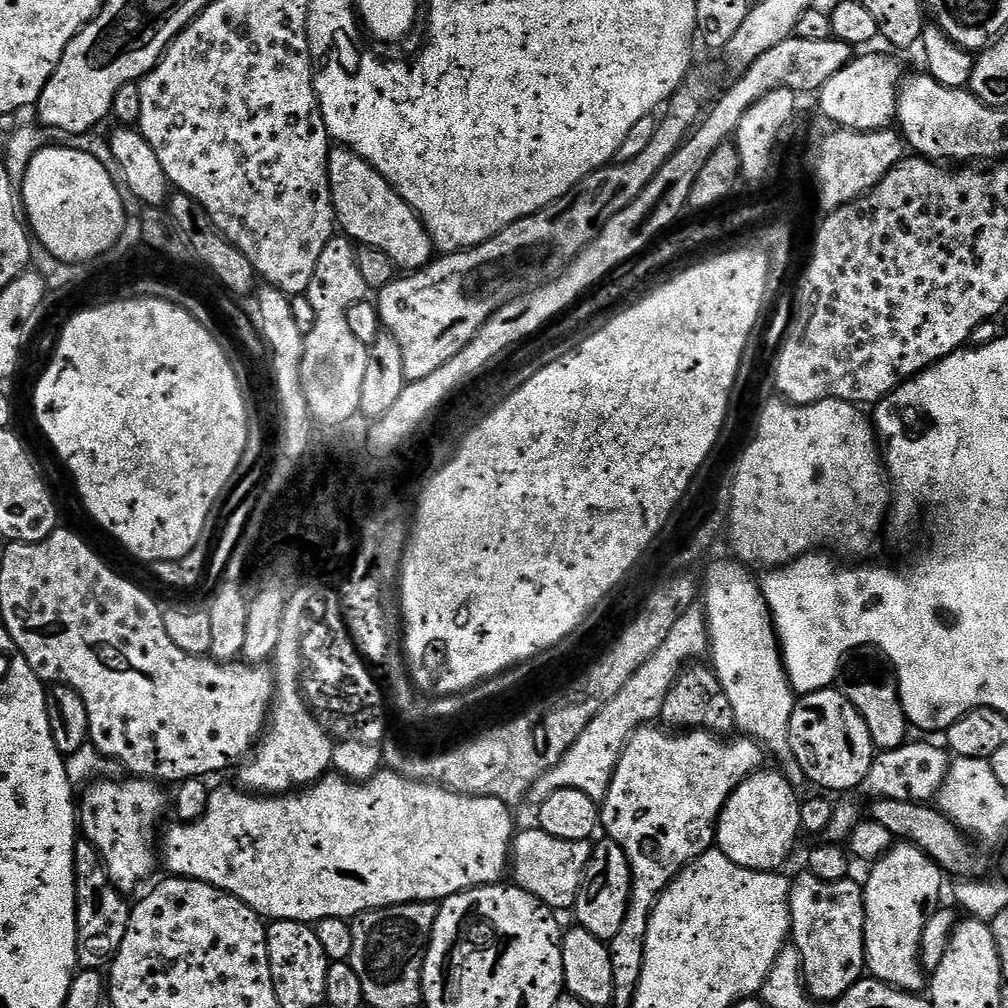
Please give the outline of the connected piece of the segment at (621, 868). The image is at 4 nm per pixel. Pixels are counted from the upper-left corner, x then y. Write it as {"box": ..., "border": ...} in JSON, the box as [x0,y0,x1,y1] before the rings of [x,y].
{"box":[575,838,632,941],"border":[[[607,838],[601,839],[601,844],[597,843],[590,854],[590,862],[586,866],[586,874],[582,878],[582,886],[578,890],[575,923],[579,927],[590,930],[594,938],[602,941],[609,941],[618,934],[622,927],[622,918],[626,918],[628,909],[628,899],[632,889],[632,871],[630,862],[626,862],[626,854],[618,842]]]}

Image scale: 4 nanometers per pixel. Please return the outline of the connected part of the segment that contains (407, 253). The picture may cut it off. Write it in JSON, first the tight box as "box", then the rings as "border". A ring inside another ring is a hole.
{"box":[328,147,432,270],"border":[[[333,147],[328,154],[328,181],[334,216],[339,227],[340,224],[344,227],[341,228],[343,235],[357,245],[369,244],[382,250],[382,254],[390,254],[400,270],[419,270],[432,263],[432,235],[428,233],[419,214],[362,157],[349,148]]]}

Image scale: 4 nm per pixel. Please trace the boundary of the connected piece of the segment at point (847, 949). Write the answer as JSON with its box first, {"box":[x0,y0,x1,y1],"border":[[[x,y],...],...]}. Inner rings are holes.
{"box":[790,870,865,1006],"border":[[[807,870],[791,877],[790,942],[800,951],[804,967],[804,986],[813,1000],[828,1006],[841,1000],[865,975],[864,963],[864,890],[855,878],[822,882]]]}

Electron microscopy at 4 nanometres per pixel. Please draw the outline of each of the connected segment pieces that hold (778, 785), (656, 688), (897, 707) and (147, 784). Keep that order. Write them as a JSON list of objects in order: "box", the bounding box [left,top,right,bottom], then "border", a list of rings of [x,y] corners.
[{"box":[715,770,801,872],"border":[[[761,770],[746,777],[738,787],[728,796],[728,801],[724,803],[724,809],[720,812],[720,820],[716,824],[715,847],[730,862],[734,862],[743,868],[758,870],[759,872],[775,872],[783,869],[784,863],[788,860],[788,855],[792,852],[792,847],[796,844],[796,835],[801,835],[800,826],[800,802],[801,797],[796,789],[790,786],[790,782],[779,770]]]},{"box":[530,603,709,806],"border":[[[699,603],[691,604],[686,614],[682,614],[682,618],[674,622],[670,634],[666,634],[666,642],[662,642],[662,646],[658,646],[658,650],[654,650],[654,654],[646,658],[634,678],[630,678],[630,682],[626,682],[626,686],[622,686],[622,690],[618,690],[618,694],[614,694],[614,698],[610,698],[610,702],[606,702],[606,706],[598,710],[590,726],[586,726],[586,730],[578,734],[578,742],[574,742],[574,746],[570,746],[570,750],[562,754],[554,767],[546,769],[532,783],[530,800],[533,800],[533,805],[539,806],[543,800],[550,798],[550,794],[554,794],[554,790],[582,790],[582,794],[590,799],[604,801],[610,790],[614,770],[632,733],[641,726],[660,720],[662,702],[666,702],[666,694],[670,694],[674,682],[686,665],[707,657],[709,652],[708,623],[703,607]]]},{"box":[834,650,910,752],"border":[[[860,650],[849,655],[841,663],[834,684],[838,691],[848,699],[850,706],[854,706],[854,710],[862,714],[862,722],[866,722],[866,730],[870,730],[873,745],[877,749],[889,752],[902,747],[909,739],[910,721],[904,713],[902,689],[896,683],[895,675],[879,655],[876,657],[871,654],[876,655],[868,650]]]},{"box":[78,778,170,894],"border":[[[125,778],[122,780],[94,780],[87,788],[83,789],[78,800],[78,828],[83,839],[96,848],[104,863],[105,869],[112,879],[117,891],[129,894],[139,886],[143,880],[152,876],[152,871],[158,868],[158,832],[156,827],[164,816],[164,811],[169,811],[170,800],[164,797],[165,789],[155,780],[143,778]]]}]

